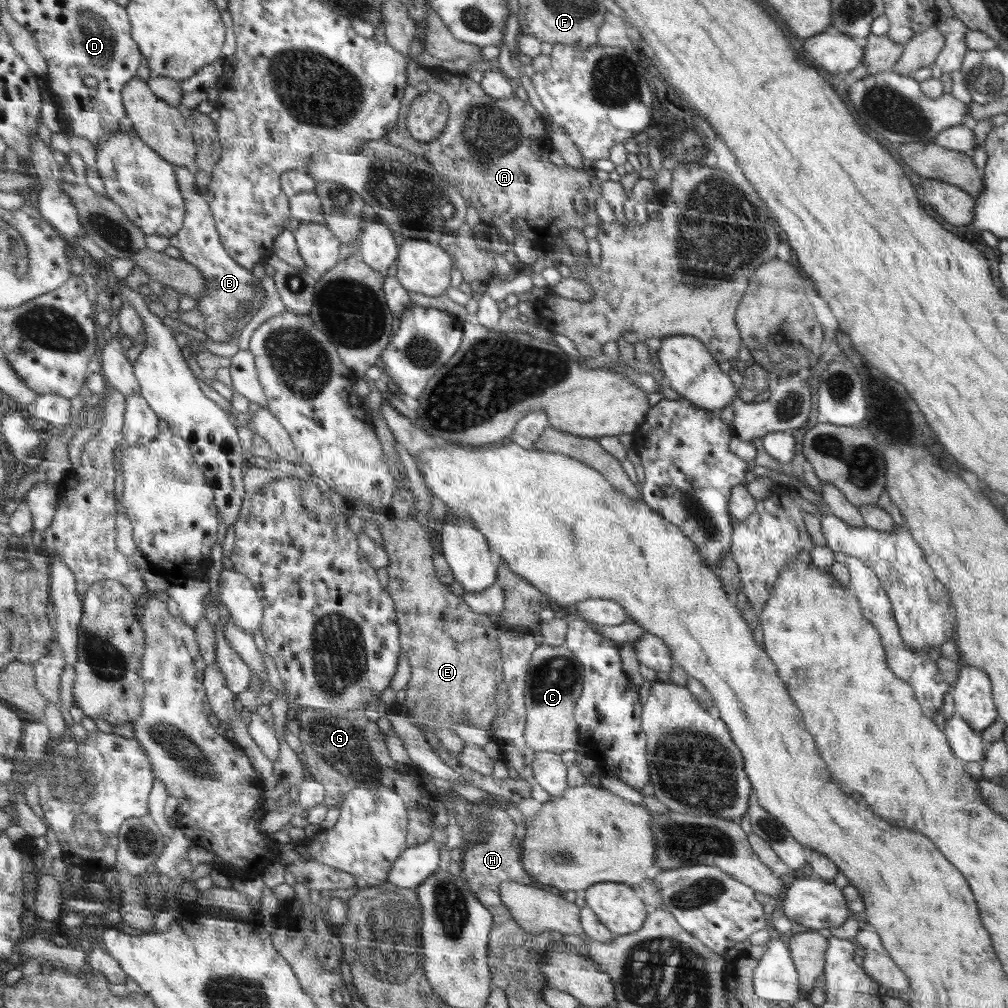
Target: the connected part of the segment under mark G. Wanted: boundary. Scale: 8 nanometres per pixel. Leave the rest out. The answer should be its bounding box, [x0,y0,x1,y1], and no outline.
[297,708,434,847]

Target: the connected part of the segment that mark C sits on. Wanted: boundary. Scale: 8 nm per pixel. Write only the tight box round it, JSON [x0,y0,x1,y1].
[525,642,582,753]

